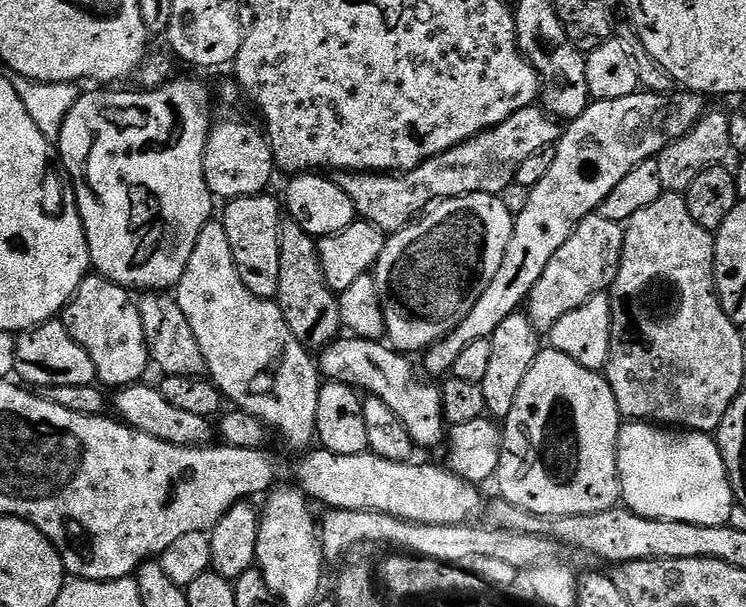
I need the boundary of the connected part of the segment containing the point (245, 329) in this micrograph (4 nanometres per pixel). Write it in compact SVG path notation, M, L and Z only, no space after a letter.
M213 218L208 221L206 226L202 226L202 232L198 234L198 242L194 242L194 254L190 254L190 262L186 262L186 270L182 274L180 283L174 289L174 295L178 306L182 306L182 314L186 314L186 322L190 322L190 330L194 330L194 338L198 338L198 350L202 350L202 358L208 367L207 375L213 384L220 390L220 395L225 401L228 400L229 405L235 406L239 411L254 414L254 418L258 418L269 429L272 428L276 432L280 432L280 436L292 448L300 448L304 450L309 447L308 443L313 443L316 434L316 415L318 414L318 394L320 393L320 385L322 377L318 371L318 364L315 359L310 357L309 349L301 346L298 338L294 338L294 334L290 334L290 326L286 326L284 315L279 304L275 300L263 300L254 294L250 294L250 290L246 290L246 286L242 286L242 278L238 278L238 270L234 266L234 258L230 254L230 242L226 242L226 230L223 223L219 219Z

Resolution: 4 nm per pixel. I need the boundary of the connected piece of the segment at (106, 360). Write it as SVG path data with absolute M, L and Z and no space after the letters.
M89 274L84 277L62 313L66 330L70 330L70 338L74 338L74 342L78 342L86 354L90 354L97 381L101 385L109 384L112 390L141 383L145 379L144 371L150 368L140 309L132 296L133 293L120 284L99 274Z

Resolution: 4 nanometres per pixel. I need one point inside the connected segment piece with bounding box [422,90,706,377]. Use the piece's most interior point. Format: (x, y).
(594, 153)

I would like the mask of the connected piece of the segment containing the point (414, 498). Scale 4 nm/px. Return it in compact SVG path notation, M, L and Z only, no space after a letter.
M308 450L296 464L295 487L299 488L309 501L317 505L325 504L325 509L341 508L342 510L370 510L390 514L394 518L406 518L410 522L423 524L466 524L481 515L481 489L477 485L458 478L447 467L436 464L416 464L417 462L390 462L386 458L367 451L362 454L334 454L323 450Z

